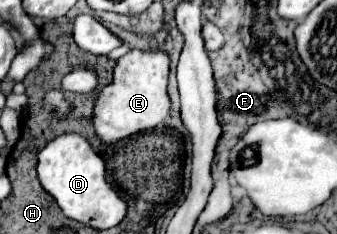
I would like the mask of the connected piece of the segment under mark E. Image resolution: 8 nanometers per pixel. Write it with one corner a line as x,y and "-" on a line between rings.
132,49
128,55
118,59
114,67
114,77
108,85
102,87
102,93
94,109
94,127
100,141
114,143
138,131
162,125
172,111
168,97
168,73
170,73
170,55
162,49
160,51

